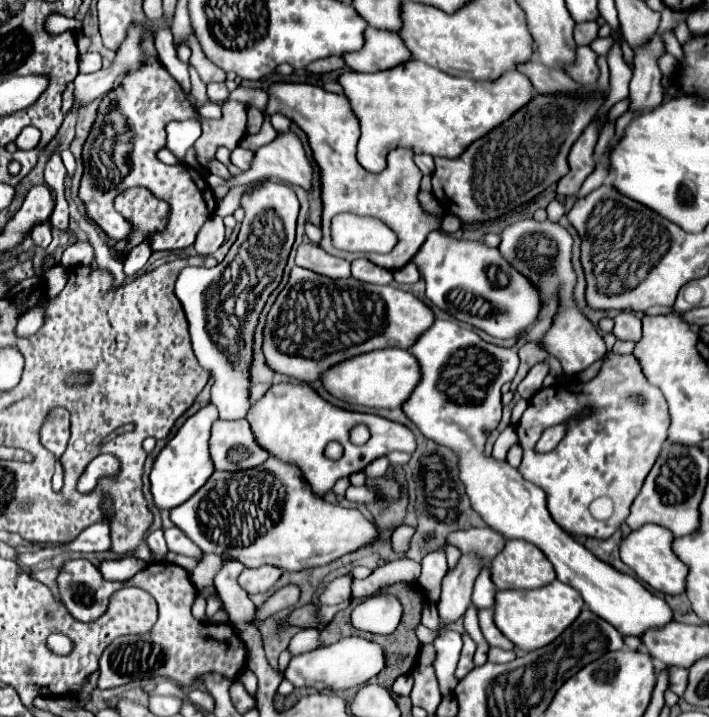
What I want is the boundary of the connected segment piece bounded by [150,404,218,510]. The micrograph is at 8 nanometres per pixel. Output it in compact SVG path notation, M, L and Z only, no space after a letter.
M212 404L204 406L202 410L198 410L194 416L190 416L182 424L182 428L176 432L176 436L156 456L152 474L150 474L150 482L152 482L152 496L154 496L154 502L158 508L172 510L172 508L184 504L188 498L192 498L192 494L196 494L196 490L200 490L200 486L204 486L204 482L208 482L210 474L214 472L210 452L208 452L208 438L210 438L212 422L216 422L216 420L218 420L216 406L212 406Z

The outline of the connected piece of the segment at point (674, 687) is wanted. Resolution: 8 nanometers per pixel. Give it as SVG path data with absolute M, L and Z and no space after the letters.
M668 666L668 680L670 680L670 690L676 692L678 696L682 696L684 688L686 688L686 680L688 680L688 670L684 668L676 668L676 666Z

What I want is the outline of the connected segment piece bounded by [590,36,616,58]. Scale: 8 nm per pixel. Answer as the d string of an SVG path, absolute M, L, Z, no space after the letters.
M608 36L608 38L596 38L590 46L592 46L600 56L604 56L604 58L606 58L606 56L608 56L608 52L610 52L610 48L614 46L614 42L616 42L616 40L614 40L612 36Z

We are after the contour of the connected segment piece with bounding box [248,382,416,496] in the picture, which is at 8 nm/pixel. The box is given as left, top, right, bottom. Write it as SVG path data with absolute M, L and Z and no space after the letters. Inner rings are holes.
M282 382L272 386L264 398L250 408L248 422L256 434L256 442L272 456L278 456L284 462L294 462L318 496L324 496L324 492L330 490L338 478L364 470L378 456L384 456L392 450L410 454L416 450L416 436L408 426L376 414L360 414L336 408L308 384ZM358 424L366 424L370 430L370 440L364 446L354 446L350 442L350 430ZM330 440L338 440L344 446L344 456L336 462L324 456L324 446Z

